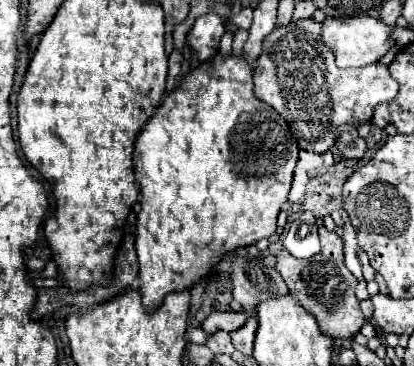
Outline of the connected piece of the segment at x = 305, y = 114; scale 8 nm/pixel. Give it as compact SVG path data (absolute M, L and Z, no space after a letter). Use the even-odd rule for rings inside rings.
M310 18L292 22L288 28L272 30L262 44L262 54L256 60L254 68L254 94L258 100L270 104L284 120L288 122L292 134L296 136L302 150L310 152L326 152L332 148L332 140L336 132L344 126L360 126L372 118L374 108L380 102L388 102L396 96L396 80L392 80L388 66L384 64L370 64L364 68L348 68L342 70L334 64L334 56L324 44L320 44L320 24L312 22Z

